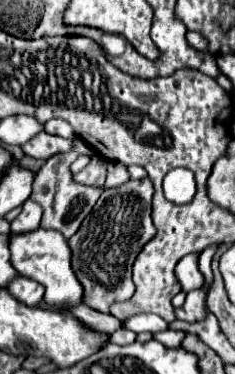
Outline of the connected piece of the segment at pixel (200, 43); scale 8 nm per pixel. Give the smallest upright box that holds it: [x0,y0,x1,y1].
[186,31,210,53]

